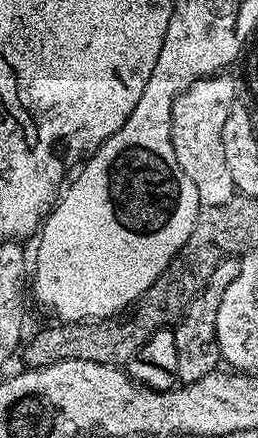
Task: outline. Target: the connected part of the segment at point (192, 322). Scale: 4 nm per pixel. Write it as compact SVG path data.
M225 258L212 276L208 276L208 284L188 304L173 327L176 336L176 372L179 383L199 382L204 376L214 373L220 366L218 341L216 340L216 311L220 308L220 296L224 296L224 288L236 280L236 272L240 272L238 258Z

